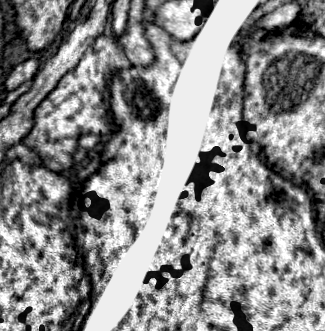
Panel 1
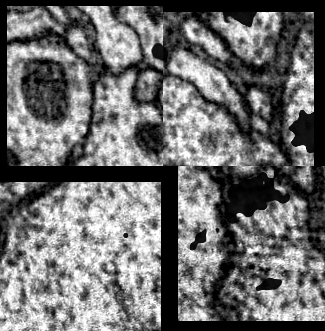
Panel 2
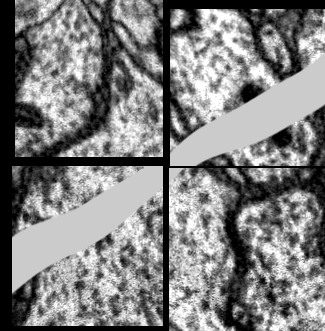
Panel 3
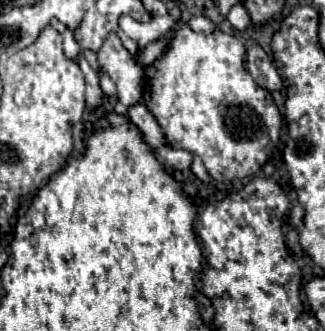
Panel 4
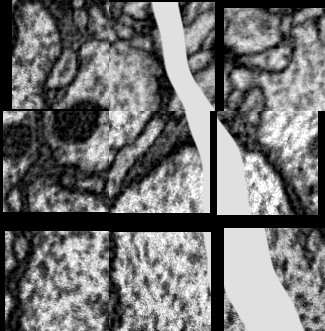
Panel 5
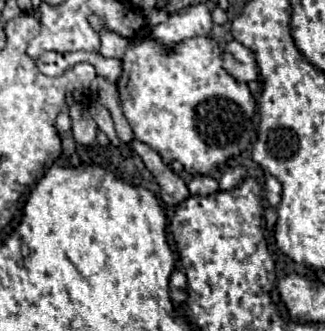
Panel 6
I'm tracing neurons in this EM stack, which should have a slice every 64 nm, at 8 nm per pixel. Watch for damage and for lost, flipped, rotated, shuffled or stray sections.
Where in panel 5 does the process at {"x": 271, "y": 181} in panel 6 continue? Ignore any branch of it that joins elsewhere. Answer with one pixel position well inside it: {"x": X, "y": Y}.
{"x": 15, "y": 203}

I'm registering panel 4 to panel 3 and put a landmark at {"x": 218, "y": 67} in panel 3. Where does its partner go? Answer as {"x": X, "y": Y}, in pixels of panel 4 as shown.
{"x": 204, "y": 89}

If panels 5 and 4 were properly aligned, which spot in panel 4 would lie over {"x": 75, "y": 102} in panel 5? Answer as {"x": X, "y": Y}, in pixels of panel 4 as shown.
{"x": 252, "y": 101}

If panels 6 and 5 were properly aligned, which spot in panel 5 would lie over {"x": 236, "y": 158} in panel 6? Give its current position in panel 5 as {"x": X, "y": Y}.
{"x": 58, "y": 156}

